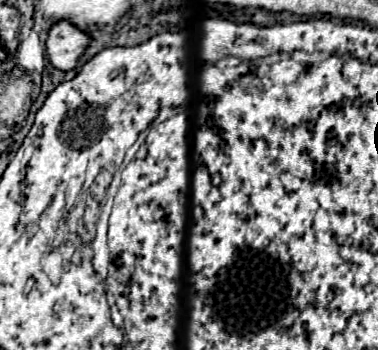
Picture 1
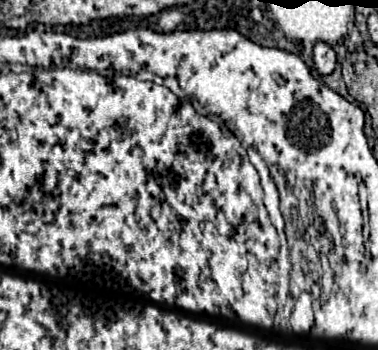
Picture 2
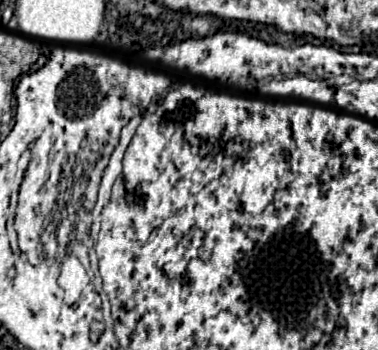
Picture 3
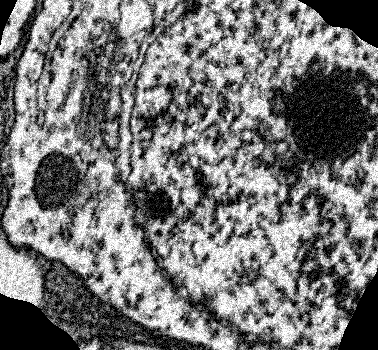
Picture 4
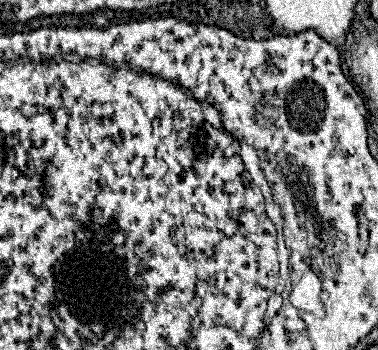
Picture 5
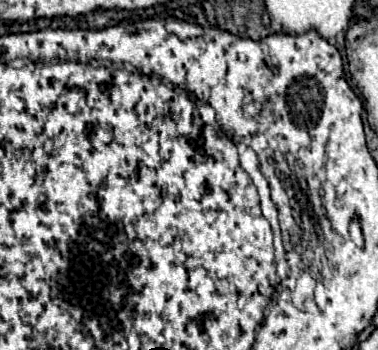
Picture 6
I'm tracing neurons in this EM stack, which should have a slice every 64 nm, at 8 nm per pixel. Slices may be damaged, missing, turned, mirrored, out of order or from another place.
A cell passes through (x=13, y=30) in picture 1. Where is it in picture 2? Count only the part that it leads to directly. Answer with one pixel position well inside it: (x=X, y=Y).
(x=377, y=23)

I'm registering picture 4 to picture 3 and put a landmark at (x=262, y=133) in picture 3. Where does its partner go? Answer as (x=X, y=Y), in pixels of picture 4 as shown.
(x=238, y=227)

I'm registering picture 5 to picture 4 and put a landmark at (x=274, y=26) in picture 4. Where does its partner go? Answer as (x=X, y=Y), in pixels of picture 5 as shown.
(x=179, y=346)

